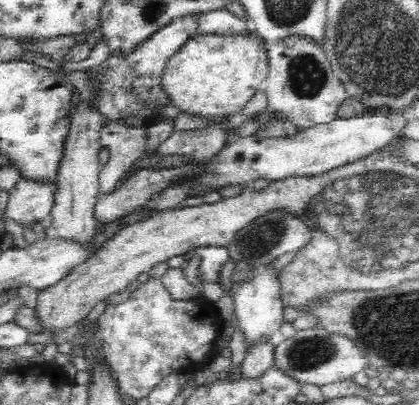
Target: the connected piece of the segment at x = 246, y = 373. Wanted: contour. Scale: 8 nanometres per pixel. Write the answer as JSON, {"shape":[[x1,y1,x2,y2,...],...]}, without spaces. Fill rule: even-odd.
{"shape":[[261,337,257,343,246,347,241,375,250,379,261,377,269,367,274,365,275,349,276,346,271,343,270,337]]}

